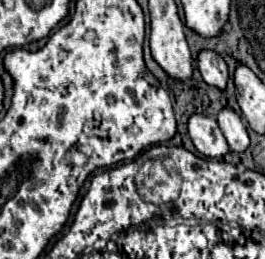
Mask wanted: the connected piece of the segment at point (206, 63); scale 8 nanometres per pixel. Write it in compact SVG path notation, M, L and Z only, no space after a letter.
M204 49L198 53L198 61L196 61L204 81L208 85L216 85L218 89L224 89L226 87L226 81L228 81L228 67L224 63L224 59L216 53L216 51L210 51L210 49Z

